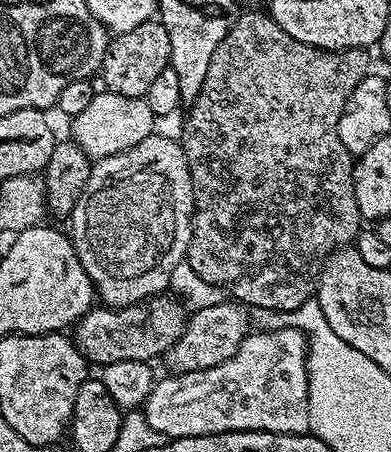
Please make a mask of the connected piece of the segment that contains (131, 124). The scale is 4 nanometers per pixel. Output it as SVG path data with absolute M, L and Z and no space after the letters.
M106 90L96 91L93 102L81 110L71 121L70 139L85 150L85 154L92 158L102 158L121 154L137 142L145 142L155 131L157 117L153 110L149 110L146 99L138 96L137 98L125 98L125 94L113 94Z

